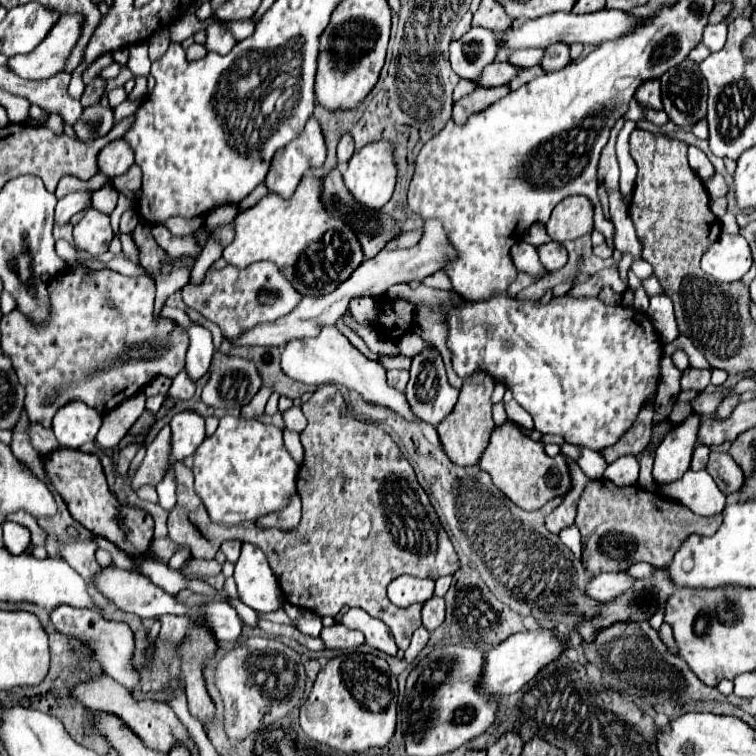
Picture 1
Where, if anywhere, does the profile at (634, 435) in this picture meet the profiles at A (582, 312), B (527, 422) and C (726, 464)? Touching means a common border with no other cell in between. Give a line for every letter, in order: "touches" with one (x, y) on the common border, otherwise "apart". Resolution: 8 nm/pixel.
A: touches (630, 426)
B: apart
C: apart

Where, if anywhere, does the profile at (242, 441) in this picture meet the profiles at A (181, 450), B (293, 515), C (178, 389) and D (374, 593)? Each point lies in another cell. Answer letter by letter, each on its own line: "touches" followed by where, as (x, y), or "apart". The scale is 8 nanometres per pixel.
A: touches (199, 445)
B: touches (288, 503)
C: apart
D: touches (208, 512)

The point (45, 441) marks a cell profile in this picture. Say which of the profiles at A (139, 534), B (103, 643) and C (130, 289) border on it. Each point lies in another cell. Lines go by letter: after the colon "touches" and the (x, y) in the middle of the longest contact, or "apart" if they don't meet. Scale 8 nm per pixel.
A: touches (50, 452)
B: apart
C: touches (40, 423)

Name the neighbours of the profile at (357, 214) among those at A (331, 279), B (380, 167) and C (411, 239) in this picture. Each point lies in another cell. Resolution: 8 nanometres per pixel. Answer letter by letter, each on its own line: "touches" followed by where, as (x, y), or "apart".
A: touches (338, 220)
B: touches (355, 197)
C: touches (391, 239)

